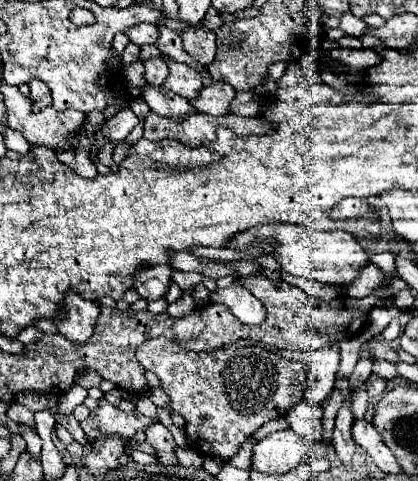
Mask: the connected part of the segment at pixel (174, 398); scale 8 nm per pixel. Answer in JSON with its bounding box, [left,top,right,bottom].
[137,337,309,461]

